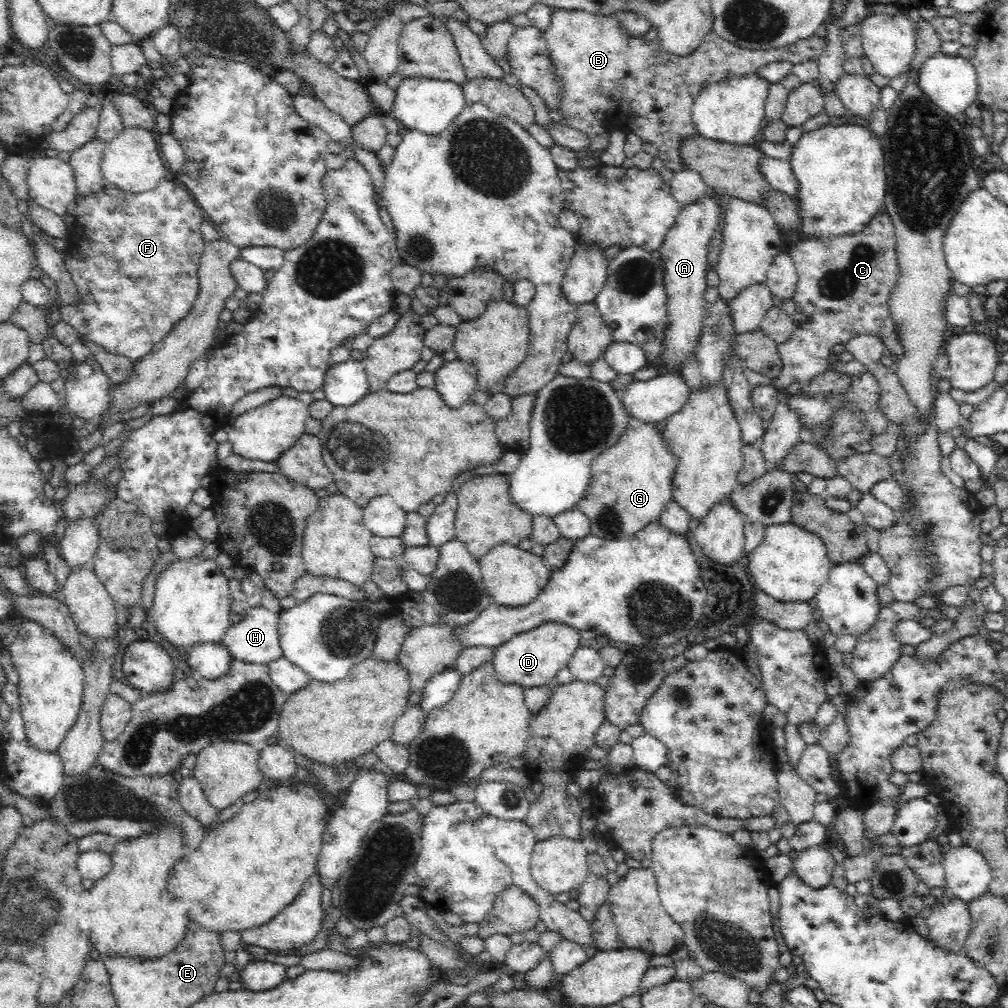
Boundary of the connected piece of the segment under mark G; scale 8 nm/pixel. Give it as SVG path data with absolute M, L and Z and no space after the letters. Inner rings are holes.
M626 414L627 425L621 432L619 439L613 444L603 448L600 455L593 461L592 473L584 496L577 503L576 508L583 512L590 520L591 534L606 540L613 537L632 536L656 522L666 504L673 501L672 484L678 467L678 458L668 447L662 426L657 423L646 423Z

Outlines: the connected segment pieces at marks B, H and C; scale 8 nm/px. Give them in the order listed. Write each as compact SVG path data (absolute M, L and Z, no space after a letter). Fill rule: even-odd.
M556 9L552 12L550 27L545 31L545 42L556 72L564 83L562 108L560 108L561 123L586 133L592 139L592 144L585 153L591 155L599 154L606 148L609 143L610 129L621 130L626 135L635 134L642 142L656 144L658 156L663 160L666 168L674 173L684 169L683 141L698 135L691 108L701 88L721 81L725 77L758 73L760 68L770 62L788 60L798 65L818 59L826 44L824 38L812 35L795 45L770 50L748 50L727 42L714 31L710 31L695 52L688 56L675 56L662 47L658 38L646 40L644 37L644 35L632 36L624 31L614 15L604 16L579 9ZM596 112L604 114L607 119L605 123L596 117Z
M256 606L240 622L233 623L221 643L232 657L254 664L269 664L283 656L279 643L280 614L264 606Z
M886 212L872 217L855 233L809 237L788 252L796 272L798 284L792 296L798 311L806 320L796 322L794 334L778 345L782 372L773 380L779 390L793 390L806 384L830 365L830 349L851 338L870 335L879 338L886 351L900 356L902 350L889 317L887 300L890 289L899 277L895 254L894 225Z

